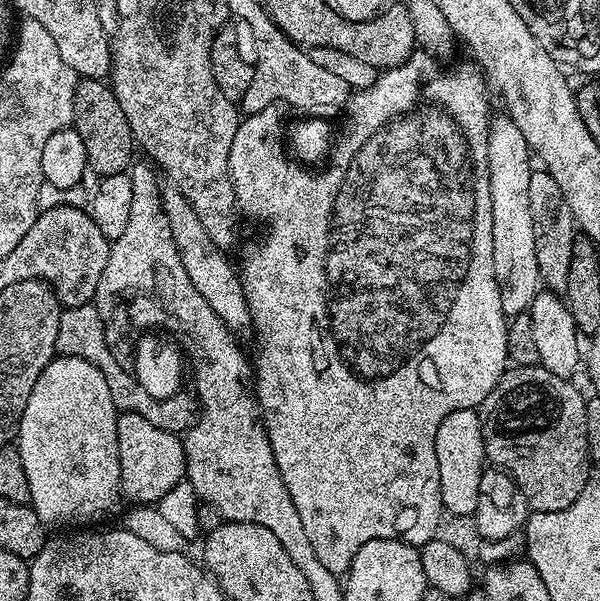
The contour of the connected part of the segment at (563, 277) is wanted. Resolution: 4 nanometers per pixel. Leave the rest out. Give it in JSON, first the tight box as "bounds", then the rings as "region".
{"bounds":[530,170,578,292],"region":[[[533,170],[530,177],[530,210],[534,225],[534,253],[538,256],[540,282],[551,292],[567,292],[570,257],[574,249],[574,241],[578,238],[578,228],[574,213],[570,213],[570,205],[566,205],[566,197],[562,197],[562,189],[558,189],[558,181],[554,181],[549,171]]]}

